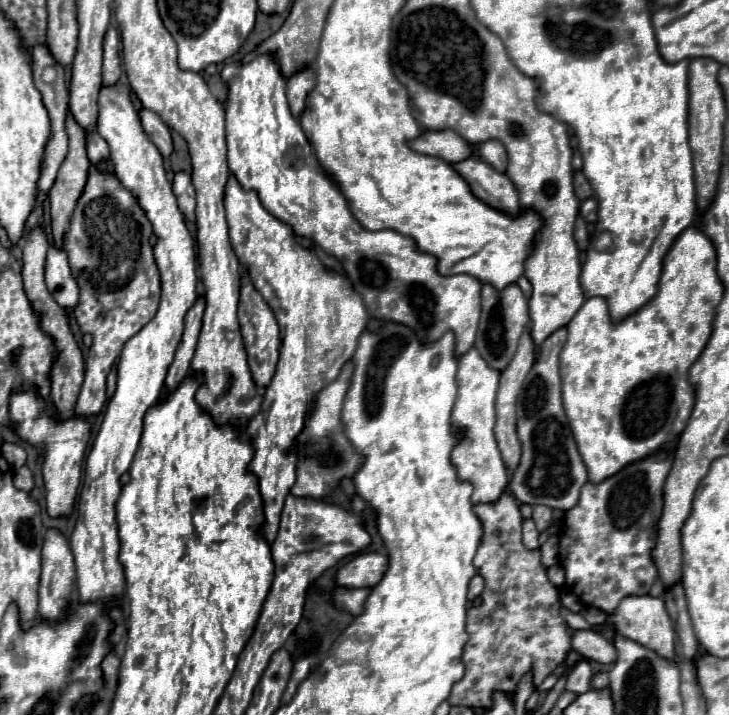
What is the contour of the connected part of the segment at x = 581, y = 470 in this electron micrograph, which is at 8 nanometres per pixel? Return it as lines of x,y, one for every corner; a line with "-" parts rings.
565,328
553,332
543,342
541,356
523,382
523,390
517,400
517,436
523,454
509,480
509,490
521,504
543,504
563,512
571,510
579,502
579,492
587,482
587,468
579,456
561,402
559,354
565,340

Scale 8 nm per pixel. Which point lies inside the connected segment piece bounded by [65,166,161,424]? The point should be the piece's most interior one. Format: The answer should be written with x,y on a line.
108,244

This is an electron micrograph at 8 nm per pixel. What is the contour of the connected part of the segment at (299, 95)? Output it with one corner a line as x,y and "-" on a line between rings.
307,68
287,80
287,100
289,100
291,114
295,118
299,118
299,114
303,112
305,98
313,90
313,86
315,86
315,72
311,68

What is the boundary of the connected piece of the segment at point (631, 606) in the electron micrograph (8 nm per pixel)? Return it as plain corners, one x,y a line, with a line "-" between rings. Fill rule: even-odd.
653,596
623,598
623,602
617,608
617,612
613,616
609,616
607,620
615,622
617,630
623,636
627,636
633,642
657,652
661,658
665,658
665,660
673,660
675,658
675,630
673,630
673,622
671,622
671,618
667,614
663,598
653,598

